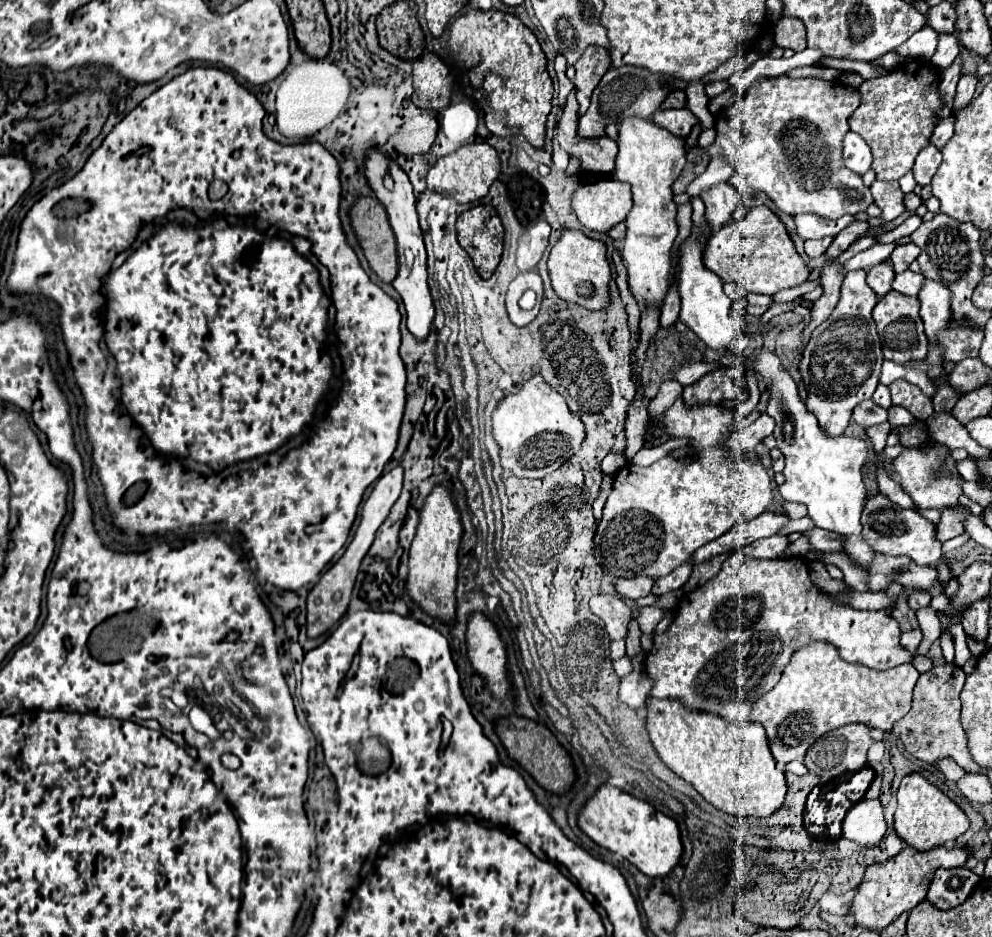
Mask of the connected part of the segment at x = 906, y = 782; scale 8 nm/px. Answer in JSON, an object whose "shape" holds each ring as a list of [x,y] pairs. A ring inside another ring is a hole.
{"shape":[[[909,773],[901,779],[897,789],[897,811],[895,811],[895,833],[911,847],[927,851],[931,847],[945,845],[945,841],[957,839],[969,829],[967,815],[933,783],[919,773]]]}

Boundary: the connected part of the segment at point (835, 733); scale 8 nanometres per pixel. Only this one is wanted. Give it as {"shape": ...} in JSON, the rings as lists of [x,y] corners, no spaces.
{"shape":[[[853,723],[853,725],[843,725],[837,727],[829,733],[825,733],[825,737],[819,737],[807,751],[805,755],[805,765],[809,771],[817,773],[817,777],[821,777],[821,781],[829,781],[833,777],[839,777],[847,771],[859,771],[867,765],[867,751],[869,747],[875,743],[875,739],[871,737],[871,727],[869,725],[861,725],[861,723]]]}

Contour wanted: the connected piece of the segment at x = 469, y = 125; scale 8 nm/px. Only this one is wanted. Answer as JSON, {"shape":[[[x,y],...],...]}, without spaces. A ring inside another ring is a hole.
{"shape":[[[455,103],[443,109],[441,113],[441,131],[447,135],[449,141],[463,145],[477,129],[479,115],[471,103]]]}

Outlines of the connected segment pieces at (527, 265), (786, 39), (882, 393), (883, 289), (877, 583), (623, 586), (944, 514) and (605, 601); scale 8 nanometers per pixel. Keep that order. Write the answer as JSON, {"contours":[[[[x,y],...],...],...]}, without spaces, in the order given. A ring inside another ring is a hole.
{"contours":[[[[545,219],[535,221],[525,229],[525,233],[519,237],[519,249],[517,249],[517,267],[521,271],[529,271],[539,263],[547,247],[549,235],[551,225]]],[[[781,17],[775,23],[775,45],[783,49],[803,51],[807,47],[807,33],[803,21],[797,17]]],[[[879,383],[879,387],[877,387],[877,391],[873,393],[873,399],[881,405],[881,407],[885,407],[885,409],[889,409],[891,407],[891,397],[889,397],[889,389],[887,389],[887,385],[883,385],[883,383]]],[[[881,261],[881,263],[873,265],[871,271],[867,273],[867,285],[869,285],[879,297],[883,297],[885,293],[891,291],[893,277],[895,277],[895,271],[893,271],[891,263],[889,263],[889,261]]],[[[867,573],[869,575],[869,589],[871,591],[881,591],[885,587],[889,587],[889,577],[883,577],[881,573]]],[[[633,577],[633,579],[619,579],[617,581],[617,591],[627,597],[627,599],[639,599],[639,597],[647,597],[651,593],[653,587],[653,579],[649,577]]],[[[943,509],[941,511],[941,523],[937,525],[937,539],[947,541],[965,531],[965,521],[963,515],[957,509]]],[[[595,595],[589,601],[589,607],[605,623],[605,629],[611,639],[621,639],[627,635],[627,623],[631,619],[631,609],[617,595]]]]}

